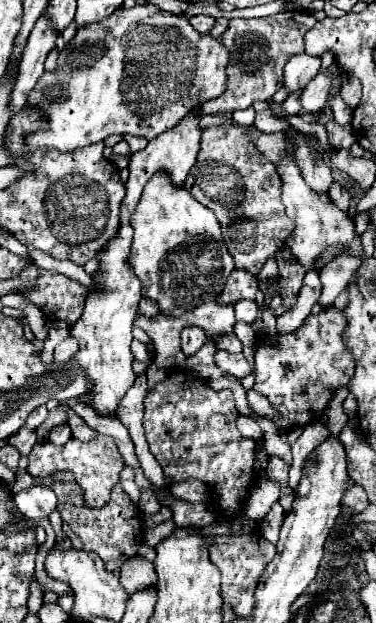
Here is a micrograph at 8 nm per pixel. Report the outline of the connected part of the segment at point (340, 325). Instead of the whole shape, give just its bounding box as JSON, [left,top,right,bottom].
[255,308,353,426]

